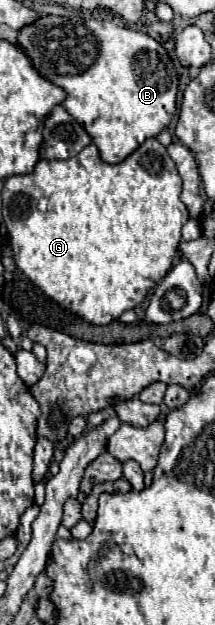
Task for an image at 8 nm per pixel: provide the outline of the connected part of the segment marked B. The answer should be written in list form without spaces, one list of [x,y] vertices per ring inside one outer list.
[[[43,16],[39,18],[39,22],[33,22],[31,26],[23,26],[23,30],[19,30],[17,34],[17,44],[21,46],[21,50],[27,54],[27,58],[31,58],[31,64],[35,66],[35,70],[47,78],[49,82],[53,82],[55,86],[63,88],[67,92],[67,98],[61,102],[61,106],[87,130],[87,134],[91,136],[93,144],[101,150],[101,160],[107,162],[107,164],[117,164],[117,162],[123,162],[133,150],[137,150],[147,138],[153,138],[157,136],[161,130],[167,128],[167,124],[171,122],[173,114],[175,114],[175,96],[177,96],[177,72],[175,72],[175,66],[171,62],[171,58],[167,56],[167,52],[163,50],[163,46],[153,40],[149,34],[145,32],[135,32],[135,30],[129,30],[125,26],[115,26],[113,22],[109,20],[83,20],[83,22],[77,22],[77,18],[67,18],[67,16]]]

